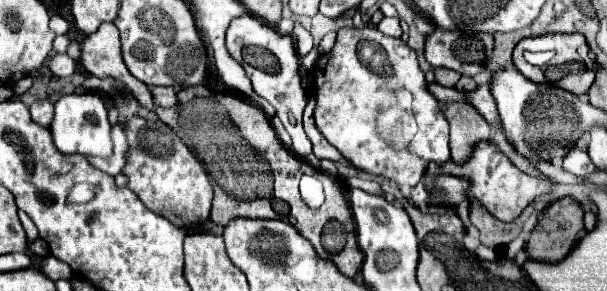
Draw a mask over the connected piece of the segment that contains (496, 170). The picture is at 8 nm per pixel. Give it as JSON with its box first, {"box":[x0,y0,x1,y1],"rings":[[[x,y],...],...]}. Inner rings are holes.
{"box":[425,142,551,222],"rings":[[[481,142],[479,146],[475,146],[471,160],[467,160],[465,164],[453,164],[451,160],[445,162],[443,166],[431,164],[425,180],[427,180],[427,188],[433,188],[433,178],[437,174],[453,174],[453,176],[467,176],[471,180],[471,198],[479,200],[497,220],[501,222],[511,222],[515,220],[529,202],[533,202],[537,196],[545,194],[551,190],[551,182],[549,180],[537,180],[533,176],[527,176],[525,172],[521,172],[519,168],[515,168],[509,158],[505,154],[501,154],[497,150],[497,146],[493,142]]]}

